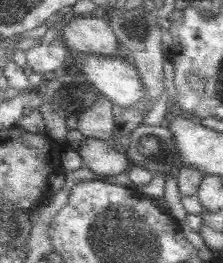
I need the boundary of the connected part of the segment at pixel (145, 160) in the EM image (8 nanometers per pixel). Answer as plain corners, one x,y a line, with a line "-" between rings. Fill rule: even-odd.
168,124
140,126
130,134
130,144
126,150
132,166
148,168
154,176
176,176
184,162
178,152
178,142
174,140

